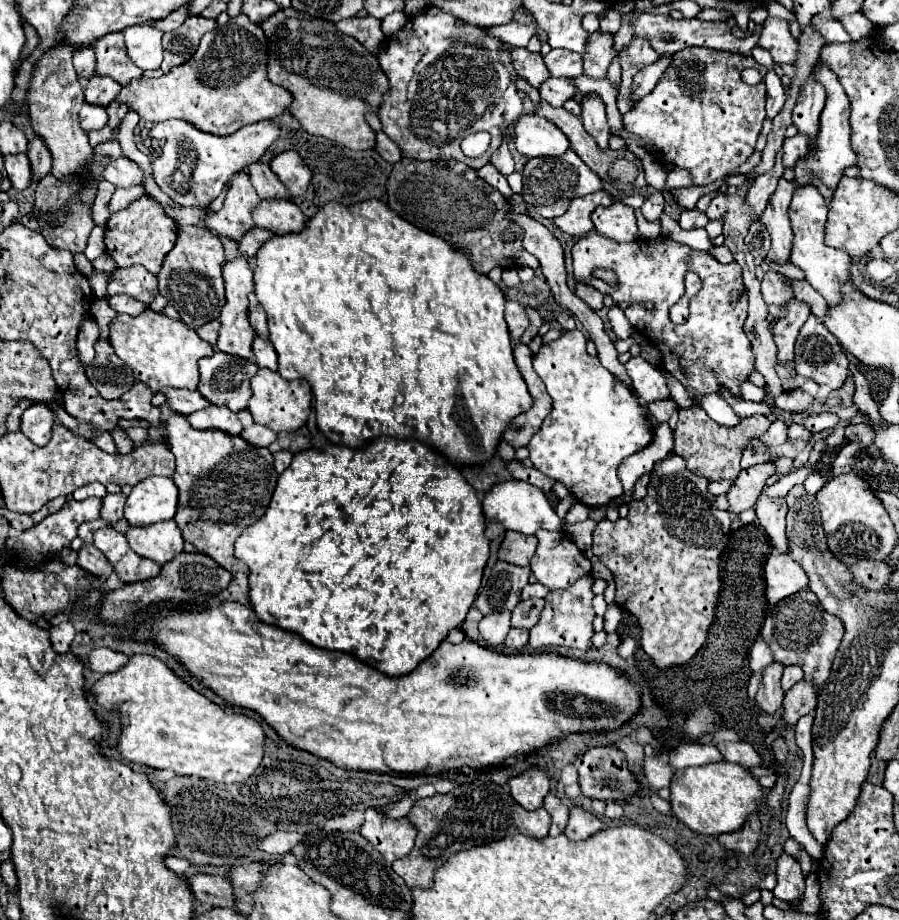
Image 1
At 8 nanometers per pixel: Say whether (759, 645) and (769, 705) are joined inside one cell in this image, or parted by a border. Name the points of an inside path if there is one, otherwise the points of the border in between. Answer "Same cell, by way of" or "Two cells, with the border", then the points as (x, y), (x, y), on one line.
Two cells, with the border (762, 673), (764, 673), (765, 668), (769, 667), (769, 664), (772, 664), (774, 661)

